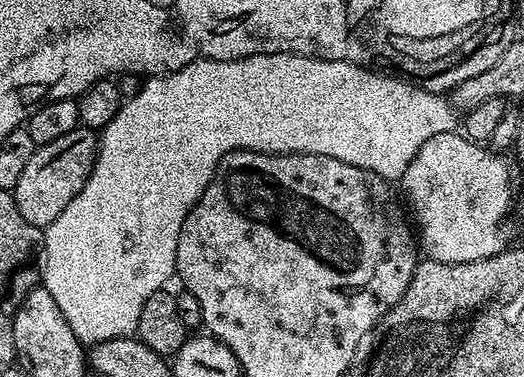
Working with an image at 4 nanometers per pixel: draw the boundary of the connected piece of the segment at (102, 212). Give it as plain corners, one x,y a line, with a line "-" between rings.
256,55
246,59
235,61
215,61
214,59
200,59
191,65
187,65
178,71
171,71
167,75
149,77
142,82
139,93
135,97
122,102
119,113
115,113
115,121
111,125
102,127
99,132
97,144
97,160
93,166
91,177
83,185
83,189
55,217
52,225
43,231
43,272
45,279
43,285
55,297
55,305
67,317
67,325
75,333
75,337
82,344
92,345
111,341
112,339
124,339
132,336
139,325
139,317
143,313
143,305
151,293
162,290
169,278
174,278
177,269
177,246
185,219
191,213
191,209
201,195
207,189
207,185
213,179
217,166
221,159
232,151
258,151
268,155
322,155
323,157
335,157
335,161
347,161
347,165
355,165
359,169
367,169
379,177
390,181
400,180
401,174
411,165
415,153
431,137
439,133
457,131
459,127
459,115
452,102
425,87
416,87
416,82
405,77
393,75
380,75
377,71
368,71
370,68
355,63
343,61
327,61
326,59
310,59
308,55

